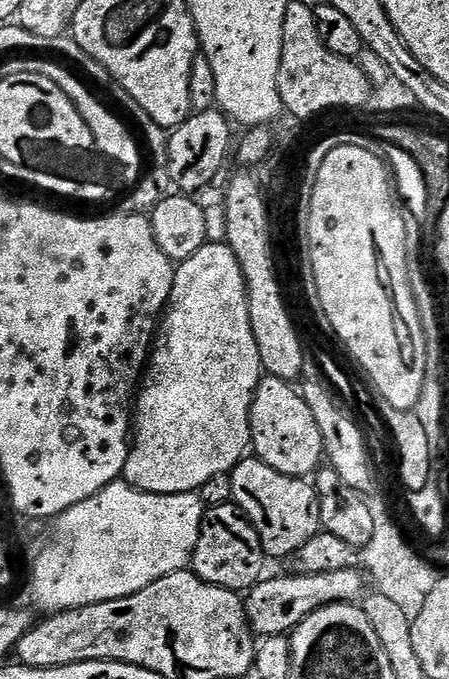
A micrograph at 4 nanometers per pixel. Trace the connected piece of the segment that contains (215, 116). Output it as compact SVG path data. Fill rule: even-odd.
M200 110L189 116L182 126L171 129L168 140L168 176L184 194L200 194L215 178L228 156L232 128L227 116L219 110Z

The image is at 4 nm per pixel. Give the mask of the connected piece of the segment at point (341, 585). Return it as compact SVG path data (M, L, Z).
M343 568L333 572L312 572L300 576L276 576L273 580L261 579L246 596L248 625L257 637L282 636L291 633L314 610L331 604L356 602L365 595L366 576L360 568Z

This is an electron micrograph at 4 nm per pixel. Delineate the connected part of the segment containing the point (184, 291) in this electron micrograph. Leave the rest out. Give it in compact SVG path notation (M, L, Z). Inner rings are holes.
M227 243L204 244L198 254L179 261L172 277L172 296L134 400L134 435L123 483L139 492L177 496L183 492L199 493L210 478L229 475L245 459L252 443L250 406L261 379L262 365L250 322L242 266Z

